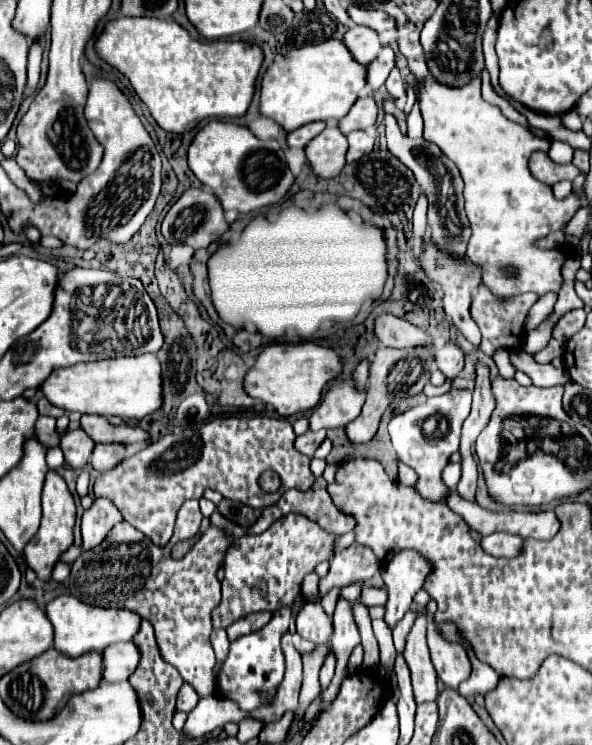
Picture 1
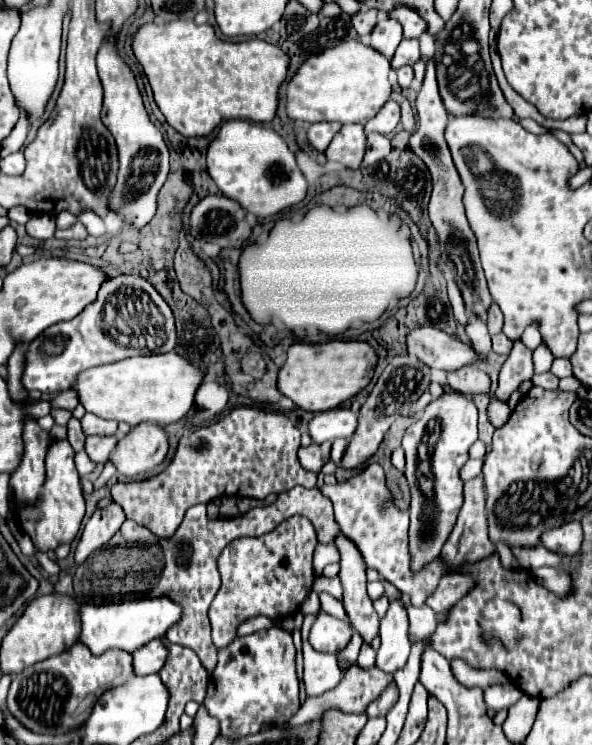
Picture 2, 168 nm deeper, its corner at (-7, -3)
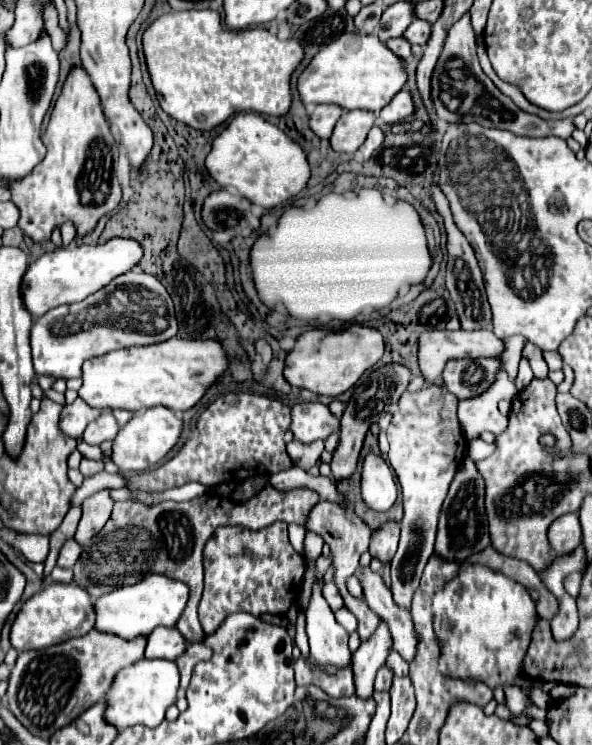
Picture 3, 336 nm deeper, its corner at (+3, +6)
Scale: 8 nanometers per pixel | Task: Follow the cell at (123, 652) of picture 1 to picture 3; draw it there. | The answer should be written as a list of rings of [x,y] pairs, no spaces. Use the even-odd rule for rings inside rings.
[[[158,627],[148,635],[148,647],[146,657],[148,659],[176,659],[182,653],[186,653],[186,647],[190,645],[184,635],[176,627]]]

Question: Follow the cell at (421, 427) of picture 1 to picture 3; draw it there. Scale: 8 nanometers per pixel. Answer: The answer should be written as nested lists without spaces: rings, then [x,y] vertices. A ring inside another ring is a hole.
[[[440,376],[424,389],[410,393],[406,391],[398,401],[398,411],[392,415],[392,423],[386,429],[390,451],[388,461],[398,475],[404,495],[404,519],[402,519],[402,535],[396,555],[392,557],[392,595],[396,605],[402,609],[410,609],[410,601],[414,591],[418,589],[420,575],[430,555],[434,553],[434,537],[436,523],[440,515],[440,507],[444,503],[444,495],[456,475],[460,459],[464,459],[466,439],[460,431],[460,421],[456,419],[458,399],[442,387]]]

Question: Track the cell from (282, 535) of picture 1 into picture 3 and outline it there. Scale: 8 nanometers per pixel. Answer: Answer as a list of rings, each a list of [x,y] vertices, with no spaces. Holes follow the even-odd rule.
[[[277,521],[272,527],[253,531],[246,527],[218,527],[204,547],[204,593],[198,605],[198,619],[206,635],[226,615],[246,611],[252,615],[286,615],[302,593],[306,561],[288,539],[288,525]],[[285,530],[285,531],[284,531]],[[264,539],[264,541],[262,541]]]

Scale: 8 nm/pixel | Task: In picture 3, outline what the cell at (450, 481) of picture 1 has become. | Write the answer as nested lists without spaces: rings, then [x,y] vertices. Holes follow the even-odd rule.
[[[476,439],[476,441],[468,443],[468,453],[466,453],[466,455],[472,457],[472,459],[476,459],[476,461],[480,461],[480,459],[492,455],[492,451],[496,451],[494,445],[496,445],[496,443],[484,443],[482,439]]]

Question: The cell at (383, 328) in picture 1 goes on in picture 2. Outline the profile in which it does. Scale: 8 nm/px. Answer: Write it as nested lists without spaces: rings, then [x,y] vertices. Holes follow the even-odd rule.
[[[430,326],[408,332],[406,350],[410,356],[420,358],[426,366],[448,370],[448,372],[478,362],[478,356],[470,346]]]

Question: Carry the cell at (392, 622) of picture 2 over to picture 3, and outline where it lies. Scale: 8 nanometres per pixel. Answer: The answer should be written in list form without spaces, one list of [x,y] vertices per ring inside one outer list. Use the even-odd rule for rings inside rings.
[[[380,623],[372,639],[368,639],[368,643],[362,643],[352,653],[352,673],[354,673],[356,697],[360,699],[372,697],[376,671],[384,665],[390,653],[390,647],[392,647],[392,641],[390,641],[388,629],[384,627],[384,623]]]

